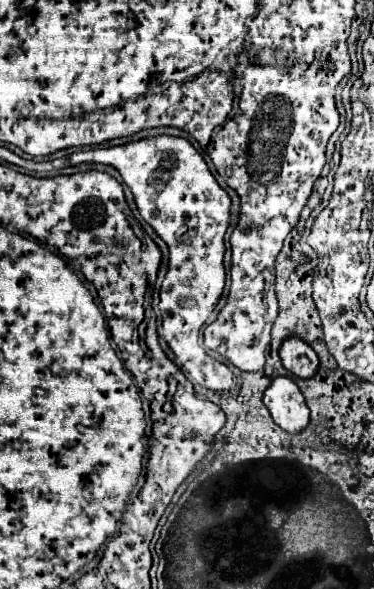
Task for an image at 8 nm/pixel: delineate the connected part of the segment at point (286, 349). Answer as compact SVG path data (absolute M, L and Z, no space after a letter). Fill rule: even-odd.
M286 338L280 348L282 364L298 378L312 378L318 372L318 354L300 338Z

